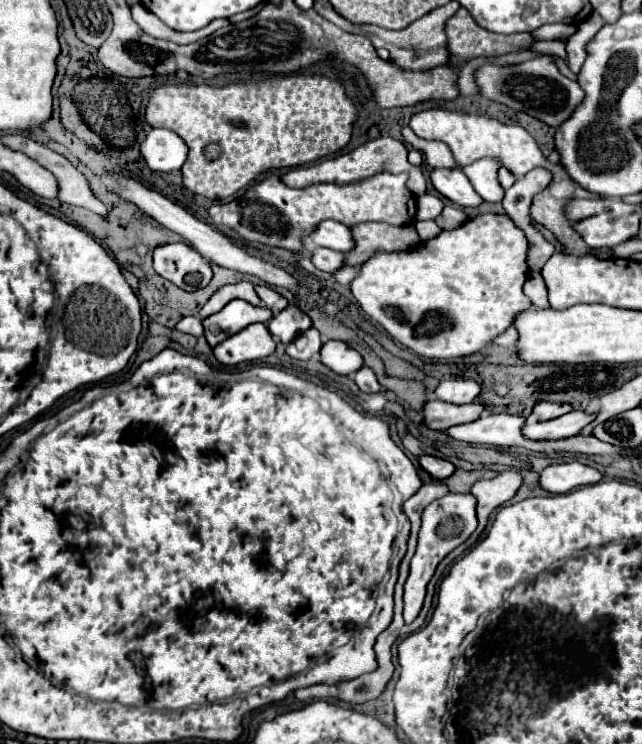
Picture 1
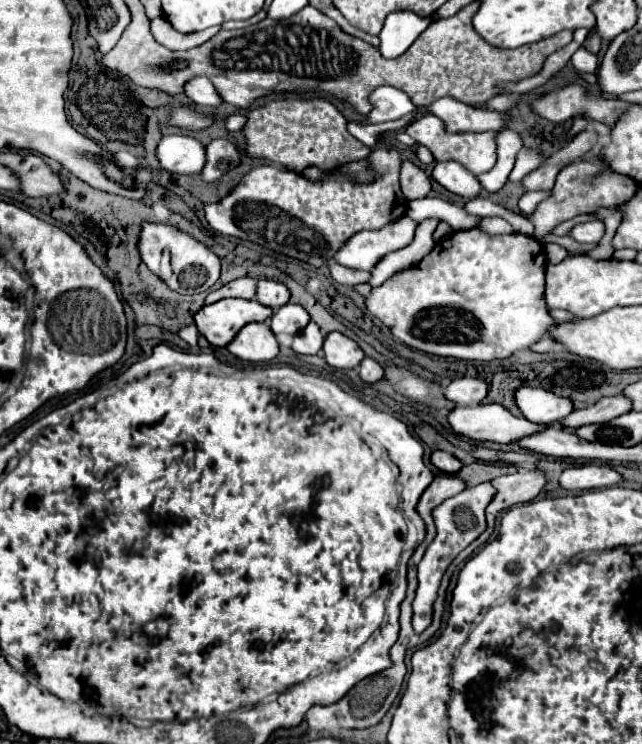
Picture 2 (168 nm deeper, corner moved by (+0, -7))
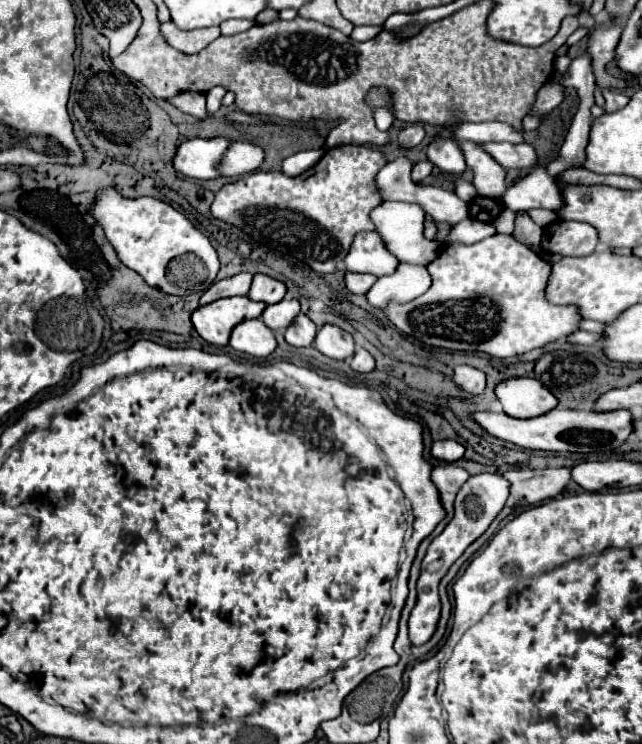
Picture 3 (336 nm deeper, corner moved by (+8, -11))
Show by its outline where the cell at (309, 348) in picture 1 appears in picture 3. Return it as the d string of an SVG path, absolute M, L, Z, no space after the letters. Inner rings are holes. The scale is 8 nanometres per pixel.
M302 313L284 331L284 339L292 347L310 347L314 343L314 337L316 337L316 325Z

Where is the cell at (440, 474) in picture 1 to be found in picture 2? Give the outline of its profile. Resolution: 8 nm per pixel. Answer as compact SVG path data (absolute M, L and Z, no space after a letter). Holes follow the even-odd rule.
M434 451L434 453L432 453L432 463L434 463L440 471L450 473L450 475L458 473L460 467L462 467L460 459L456 459L454 455L450 455L450 453L446 453L446 451Z

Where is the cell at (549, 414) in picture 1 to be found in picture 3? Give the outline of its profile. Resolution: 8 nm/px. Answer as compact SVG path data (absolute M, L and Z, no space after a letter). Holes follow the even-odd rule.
M528 377L502 381L496 387L496 397L504 407L504 413L518 419L544 415L558 405L558 399L544 385Z

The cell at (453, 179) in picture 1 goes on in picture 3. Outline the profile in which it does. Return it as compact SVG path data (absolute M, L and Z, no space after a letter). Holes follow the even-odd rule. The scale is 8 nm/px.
M438 139L436 143L430 143L426 155L432 161L432 165L442 173L462 175L466 171L464 155L454 139Z

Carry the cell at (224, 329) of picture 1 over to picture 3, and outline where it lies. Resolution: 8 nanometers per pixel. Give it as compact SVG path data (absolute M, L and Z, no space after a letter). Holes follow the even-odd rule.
M226 297L198 307L192 313L192 325L204 341L212 345L226 345L230 331L246 319L260 317L264 307L266 303L256 303L248 297Z

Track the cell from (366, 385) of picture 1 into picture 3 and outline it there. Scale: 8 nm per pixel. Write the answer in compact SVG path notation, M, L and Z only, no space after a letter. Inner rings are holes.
M356 349L354 357L350 361L350 367L356 373L370 373L370 371L374 371L374 359L366 349Z

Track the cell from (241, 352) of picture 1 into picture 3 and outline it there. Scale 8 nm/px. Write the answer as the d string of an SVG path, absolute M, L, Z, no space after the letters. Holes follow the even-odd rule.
M252 319L234 327L230 335L230 347L246 355L266 359L270 353L274 353L276 339L260 319Z

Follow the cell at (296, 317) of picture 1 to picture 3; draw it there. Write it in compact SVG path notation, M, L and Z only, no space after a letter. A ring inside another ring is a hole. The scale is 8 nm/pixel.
M282 299L280 303L268 305L260 317L268 329L282 331L282 329L290 327L292 319L296 319L298 313L300 313L300 303L296 299L290 299L290 301Z

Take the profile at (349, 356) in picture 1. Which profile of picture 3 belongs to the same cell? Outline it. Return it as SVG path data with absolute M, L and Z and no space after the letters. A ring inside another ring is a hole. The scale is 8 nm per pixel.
M324 325L314 339L314 347L336 361L348 361L354 355L354 341L352 335L342 331L336 325Z

